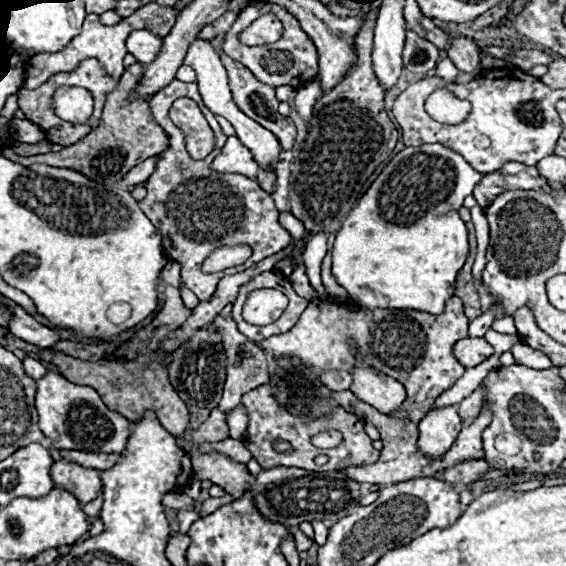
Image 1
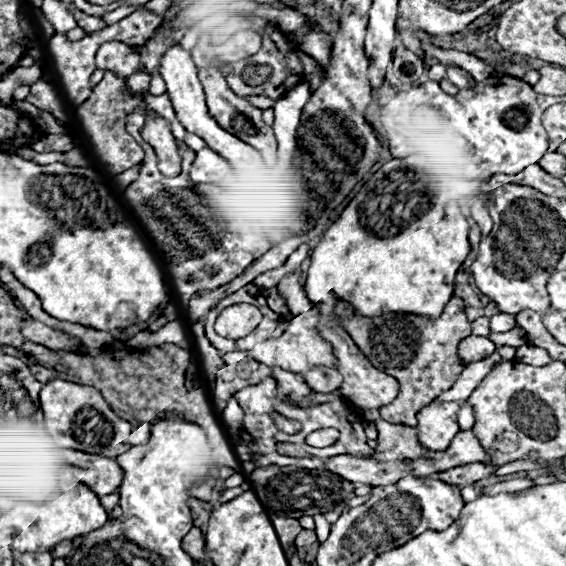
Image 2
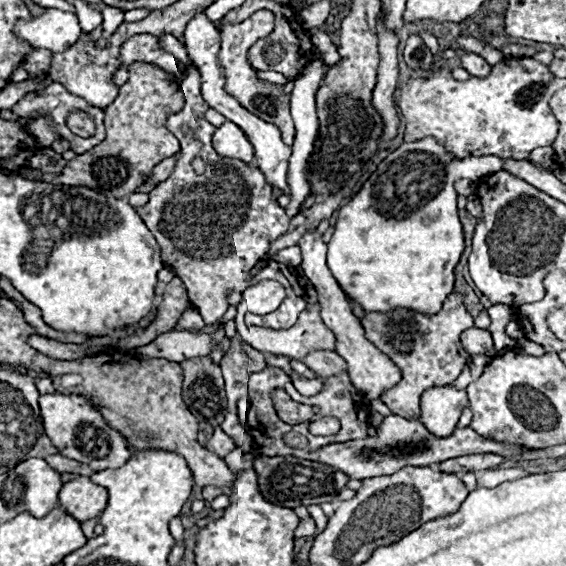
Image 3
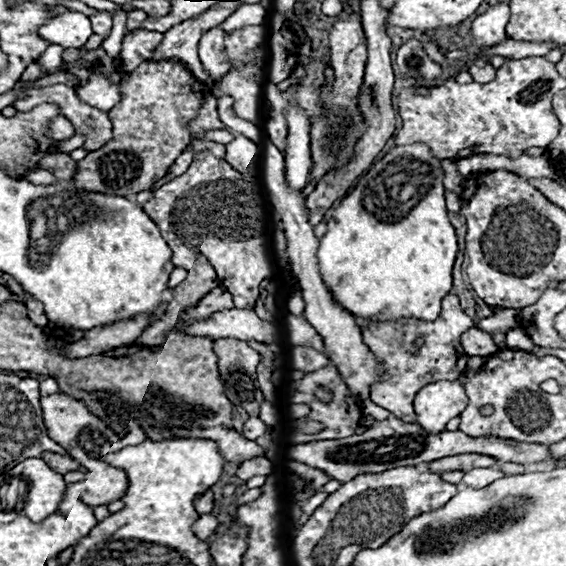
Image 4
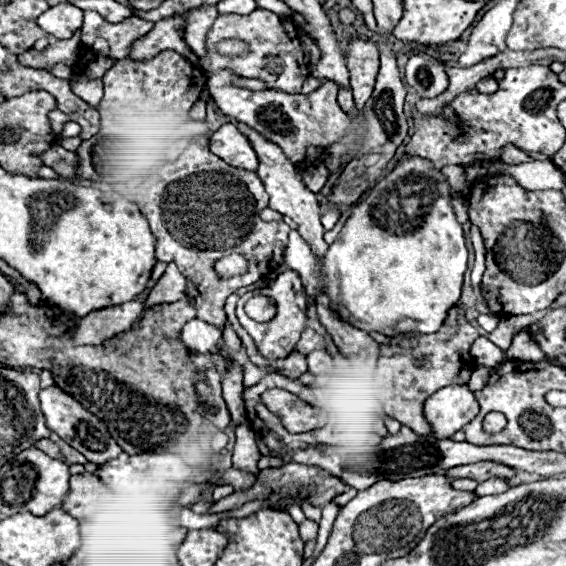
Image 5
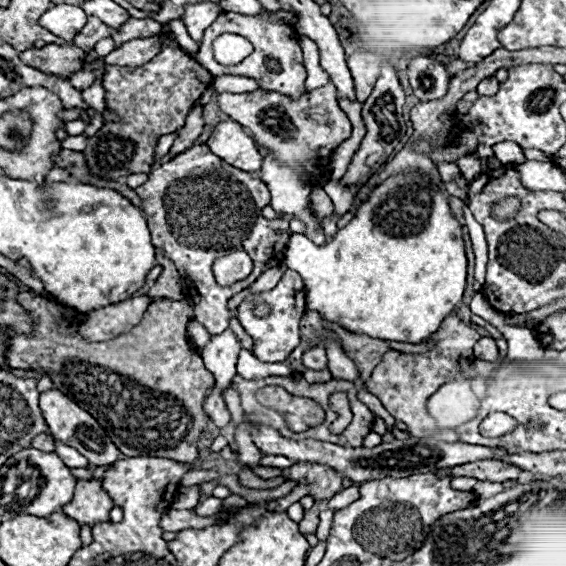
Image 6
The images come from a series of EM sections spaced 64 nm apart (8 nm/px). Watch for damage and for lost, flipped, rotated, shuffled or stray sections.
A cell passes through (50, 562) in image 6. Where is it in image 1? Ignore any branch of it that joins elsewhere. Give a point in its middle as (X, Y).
(28, 527)

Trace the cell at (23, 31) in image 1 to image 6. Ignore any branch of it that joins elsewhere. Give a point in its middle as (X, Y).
(65, 22)

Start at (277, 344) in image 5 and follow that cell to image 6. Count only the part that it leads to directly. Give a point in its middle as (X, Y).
(274, 338)

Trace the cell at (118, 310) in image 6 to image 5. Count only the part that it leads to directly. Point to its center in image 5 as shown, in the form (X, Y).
(98, 326)

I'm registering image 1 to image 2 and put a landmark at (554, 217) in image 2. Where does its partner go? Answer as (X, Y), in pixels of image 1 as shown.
(550, 221)

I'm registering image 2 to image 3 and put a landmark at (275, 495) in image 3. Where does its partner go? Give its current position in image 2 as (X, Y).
(277, 503)

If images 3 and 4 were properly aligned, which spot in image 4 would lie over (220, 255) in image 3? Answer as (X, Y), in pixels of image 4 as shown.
(247, 235)

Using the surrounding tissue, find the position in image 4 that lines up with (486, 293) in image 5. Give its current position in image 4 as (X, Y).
(478, 284)

